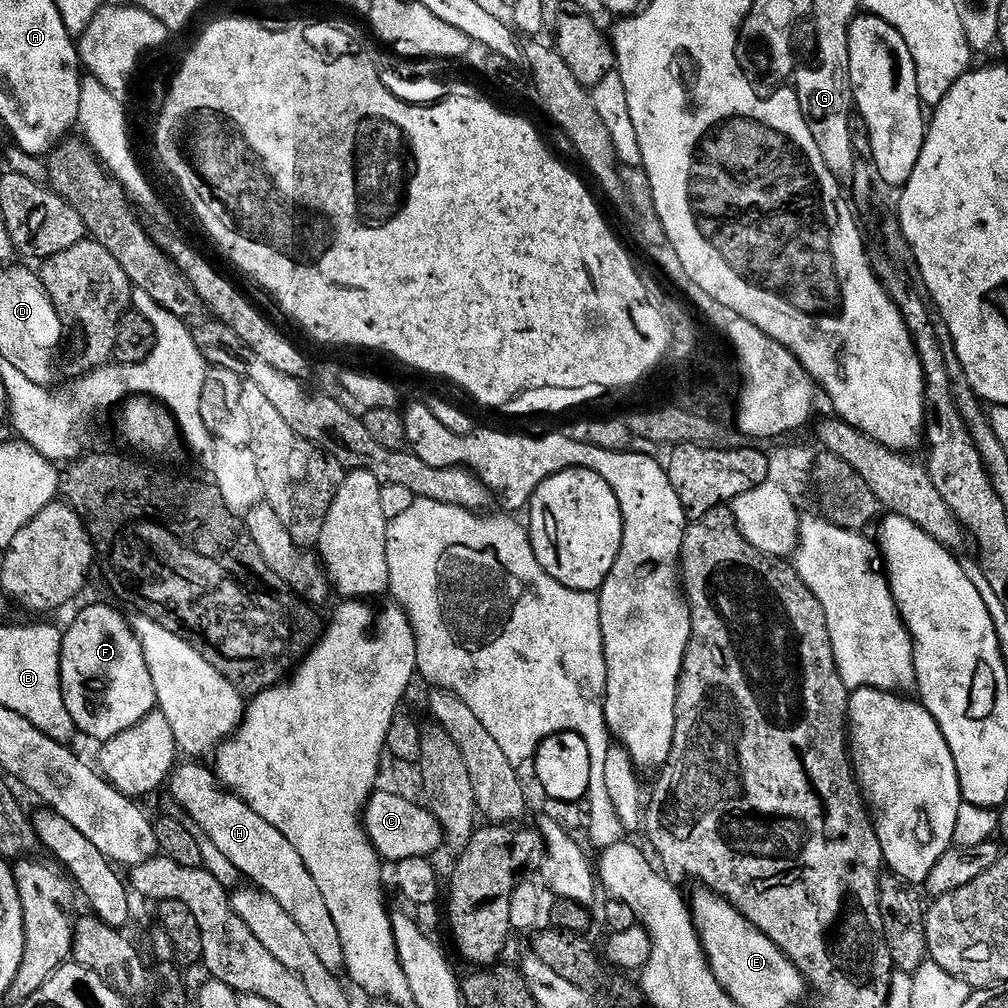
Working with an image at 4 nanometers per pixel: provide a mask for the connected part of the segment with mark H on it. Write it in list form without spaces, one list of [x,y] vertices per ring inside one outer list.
[[[200,762],[184,763],[188,764],[181,763],[170,776],[172,796],[184,807],[183,815],[206,838],[210,838],[210,842],[214,842],[214,846],[218,846],[218,850],[222,850],[222,854],[226,854],[226,858],[230,858],[230,862],[234,862],[234,866],[245,881],[251,882],[260,891],[270,894],[270,898],[274,898],[274,902],[278,902],[278,906],[282,906],[282,910],[286,910],[286,914],[290,914],[290,918],[294,918],[294,922],[298,922],[302,934],[309,940],[310,947],[314,949],[314,954],[318,954],[318,958],[321,960],[322,966],[326,966],[326,970],[337,974],[343,973],[344,951],[342,950],[342,938],[338,935],[338,926],[334,926],[330,906],[326,906],[326,898],[322,898],[322,890],[318,890],[318,882],[314,882],[314,874],[310,874],[310,870],[306,870],[306,862],[302,862],[302,854],[298,854],[298,850],[294,850],[294,846],[290,846],[288,839],[278,830],[274,830],[274,826],[270,826],[270,822],[266,822],[266,818],[262,818],[262,814],[254,814],[254,810],[250,810],[250,806],[245,800],[239,800],[235,794],[223,787],[216,779],[215,771],[211,767],[203,768],[200,765],[203,763]]]

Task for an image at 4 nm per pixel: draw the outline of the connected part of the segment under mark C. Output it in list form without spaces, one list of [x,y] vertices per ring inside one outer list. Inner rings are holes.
[[[383,788],[373,792],[368,800],[362,822],[376,852],[387,863],[397,864],[414,857],[433,857],[432,854],[443,849],[445,843],[444,830],[430,808],[420,806],[400,794],[386,792]]]

